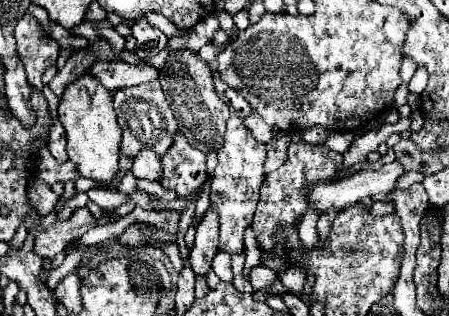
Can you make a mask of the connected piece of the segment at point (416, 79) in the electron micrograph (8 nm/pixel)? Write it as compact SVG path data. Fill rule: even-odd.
M417 68L411 82L409 82L409 90L415 92L415 94L421 94L425 90L425 86L427 86L427 80L429 80L427 72L423 68Z

